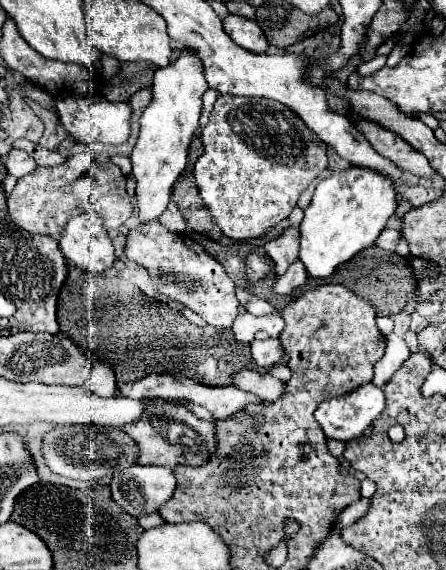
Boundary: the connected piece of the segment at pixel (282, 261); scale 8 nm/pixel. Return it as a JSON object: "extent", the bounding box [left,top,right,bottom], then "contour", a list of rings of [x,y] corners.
{"extent":[265,229,297,277],"contour":[[[285,229],[277,239],[265,243],[265,255],[275,265],[275,277],[281,277],[297,259],[297,229]]]}

